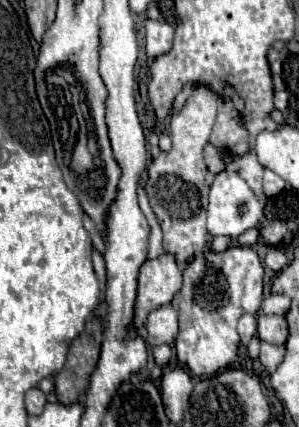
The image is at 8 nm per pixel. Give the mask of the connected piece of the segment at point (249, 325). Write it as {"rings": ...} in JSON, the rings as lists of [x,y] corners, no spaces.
{"rings":[[[243,314],[243,316],[239,318],[237,332],[239,332],[239,336],[241,336],[241,342],[247,346],[249,340],[257,334],[257,316],[255,316],[255,314]]]}

